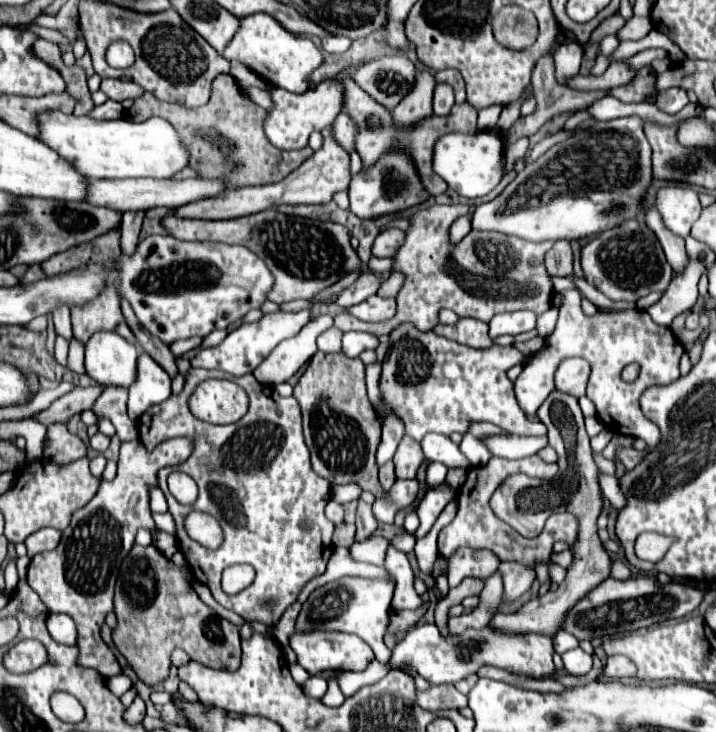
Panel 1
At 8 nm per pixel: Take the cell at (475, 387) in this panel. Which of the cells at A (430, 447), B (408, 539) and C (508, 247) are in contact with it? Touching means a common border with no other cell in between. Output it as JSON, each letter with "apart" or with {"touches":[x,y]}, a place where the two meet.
{"A":{"touches":[434,432]},"B":"apart","C":{"touches":[413,324]}}

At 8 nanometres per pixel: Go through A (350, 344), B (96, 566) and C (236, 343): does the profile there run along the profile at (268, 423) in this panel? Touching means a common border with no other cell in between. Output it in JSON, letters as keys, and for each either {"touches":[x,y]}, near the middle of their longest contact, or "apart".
{"A":"apart","B":{"touches":[165,441]},"C":{"touches":[222,371]}}

